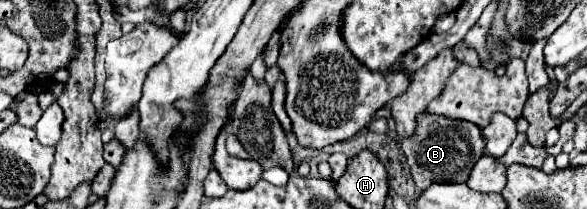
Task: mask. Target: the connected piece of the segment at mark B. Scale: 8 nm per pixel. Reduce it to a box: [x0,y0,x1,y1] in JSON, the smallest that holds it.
[401,115,485,191]

